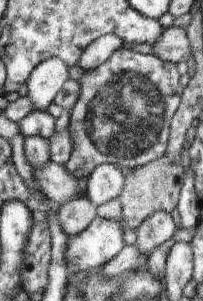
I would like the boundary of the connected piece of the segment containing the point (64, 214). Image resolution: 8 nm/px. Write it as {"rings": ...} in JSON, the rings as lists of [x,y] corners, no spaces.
{"rings":[[[85,194],[57,208],[58,219],[66,234],[75,236],[85,230],[97,216],[97,207]]]}

